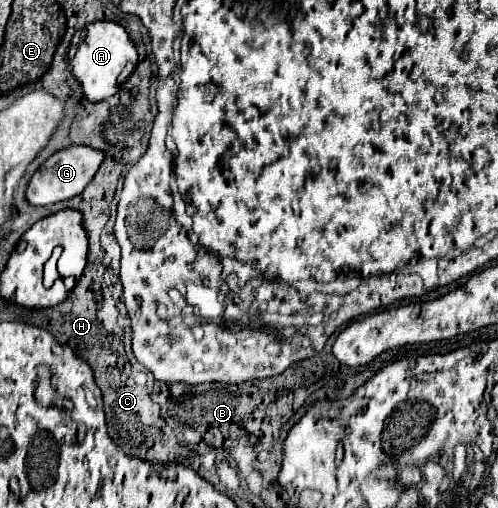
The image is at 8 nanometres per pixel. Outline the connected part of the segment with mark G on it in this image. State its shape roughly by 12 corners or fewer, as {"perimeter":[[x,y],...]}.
{"perimeter":[[70,145],[30,179],[26,199],[46,207],[80,195],[106,155]]}

